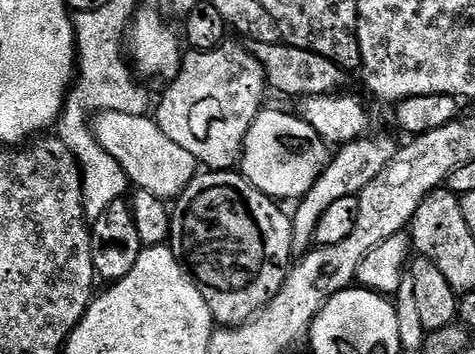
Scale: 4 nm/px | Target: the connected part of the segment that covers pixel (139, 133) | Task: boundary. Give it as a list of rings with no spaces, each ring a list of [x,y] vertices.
[[[105,109],[95,114],[92,130],[106,155],[114,155],[114,159],[118,159],[118,167],[126,171],[129,182],[136,189],[150,191],[150,195],[165,199],[175,199],[196,178],[198,162],[194,155],[178,147],[174,139],[166,139],[151,116],[135,117]]]

